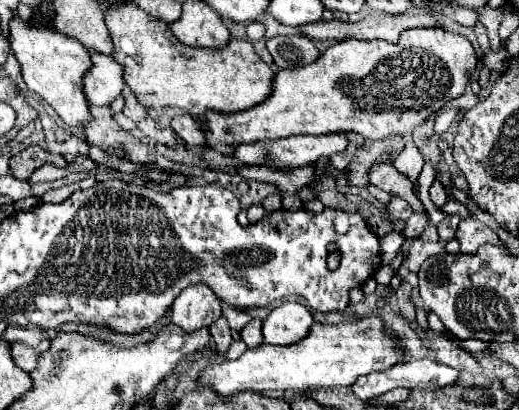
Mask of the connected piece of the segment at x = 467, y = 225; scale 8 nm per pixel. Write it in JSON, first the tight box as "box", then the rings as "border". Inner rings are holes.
{"box":[455,217,503,253],"border":[[[469,217],[469,219],[463,219],[457,227],[457,233],[455,233],[455,239],[459,241],[459,249],[463,253],[475,253],[475,249],[483,243],[497,243],[497,245],[503,245],[499,241],[499,237],[495,235],[493,229],[489,229],[485,223],[481,223],[479,219],[475,217]]]}

